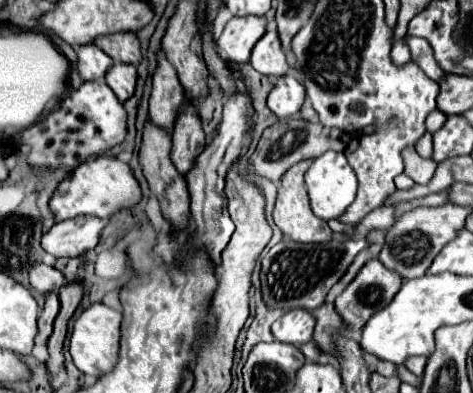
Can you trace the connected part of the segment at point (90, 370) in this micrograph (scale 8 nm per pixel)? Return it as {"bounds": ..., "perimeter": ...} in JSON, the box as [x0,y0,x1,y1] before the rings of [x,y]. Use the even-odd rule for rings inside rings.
{"bounds":[69,303,121,377],"perimeter":[[[93,303],[85,311],[81,311],[81,315],[73,323],[69,339],[69,353],[79,371],[83,371],[85,375],[99,377],[113,369],[119,351],[119,323],[121,323],[121,313],[103,303]]]}

